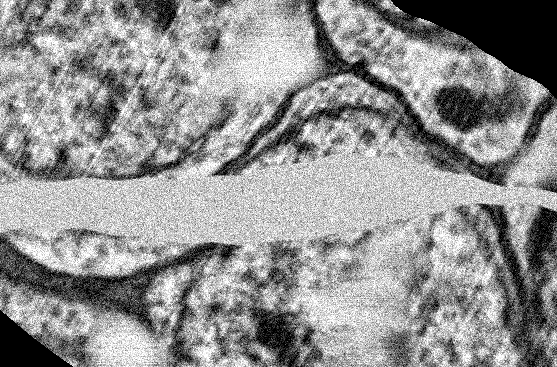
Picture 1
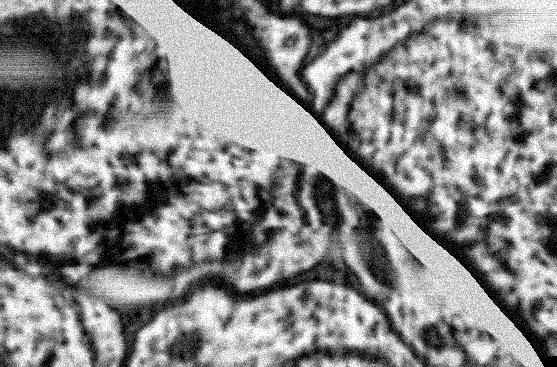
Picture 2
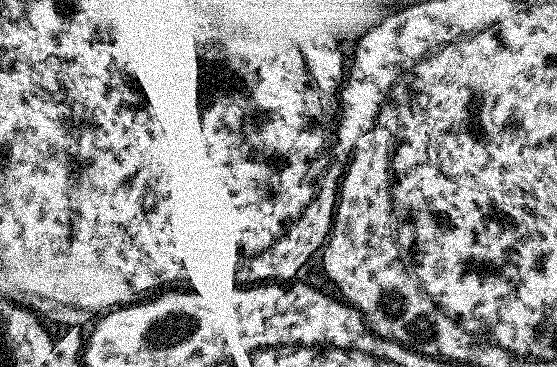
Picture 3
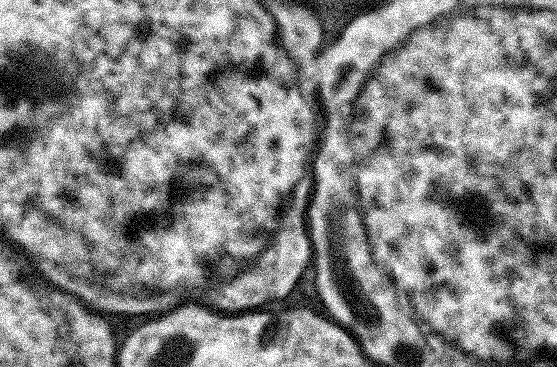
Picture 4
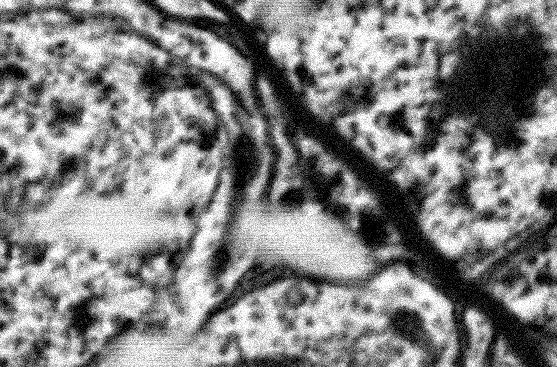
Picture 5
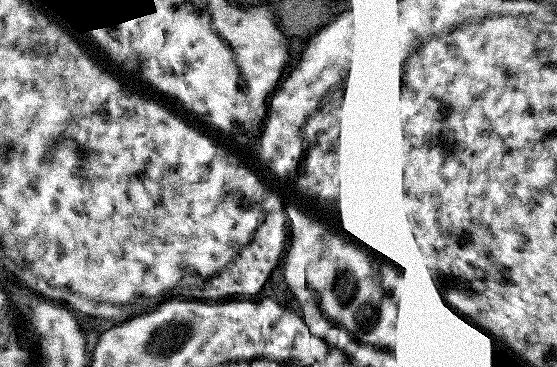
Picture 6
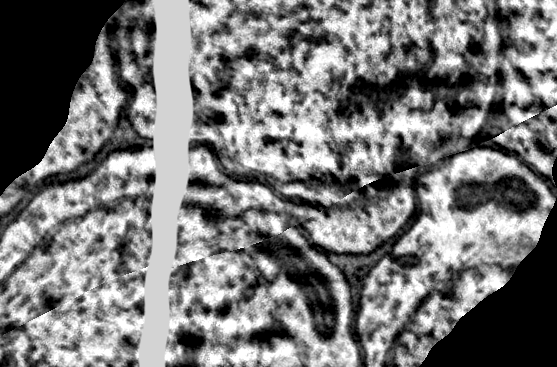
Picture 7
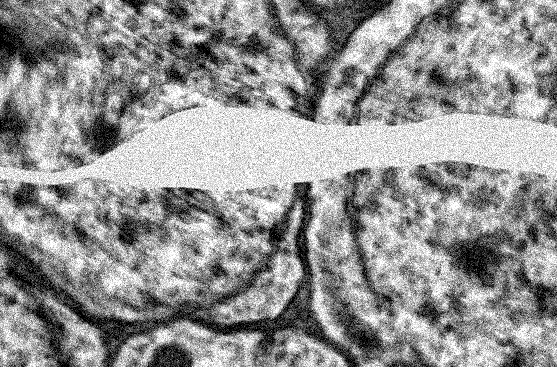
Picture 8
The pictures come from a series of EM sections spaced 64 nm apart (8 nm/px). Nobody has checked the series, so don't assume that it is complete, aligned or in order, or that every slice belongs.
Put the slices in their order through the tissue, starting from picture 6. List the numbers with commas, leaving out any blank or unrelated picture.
6, 3, 1, 8, 4, 7, 2, 5

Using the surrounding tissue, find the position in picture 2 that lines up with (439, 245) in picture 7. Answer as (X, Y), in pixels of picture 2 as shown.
(253, 336)

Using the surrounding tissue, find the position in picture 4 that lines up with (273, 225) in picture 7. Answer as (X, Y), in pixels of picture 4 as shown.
(345, 187)

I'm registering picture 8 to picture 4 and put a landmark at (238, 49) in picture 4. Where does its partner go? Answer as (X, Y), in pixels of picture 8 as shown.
(233, 27)

